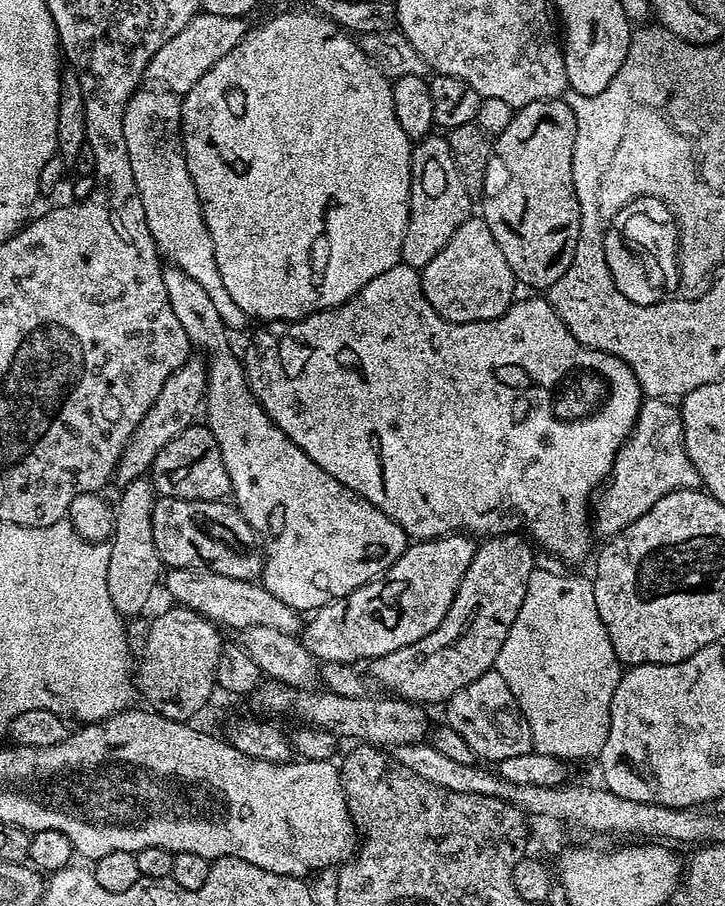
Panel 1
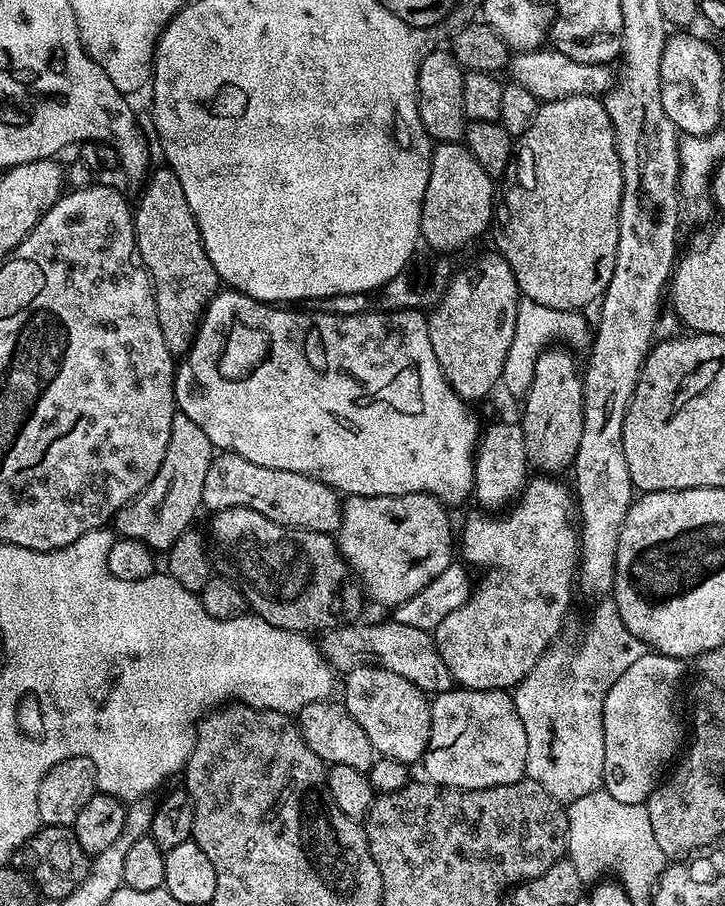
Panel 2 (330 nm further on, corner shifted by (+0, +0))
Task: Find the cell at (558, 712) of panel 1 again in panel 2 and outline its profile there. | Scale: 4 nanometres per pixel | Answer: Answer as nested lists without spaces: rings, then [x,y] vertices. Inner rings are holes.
[[[597,604],[600,605],[592,616],[592,625],[585,630],[576,652],[563,652],[559,646],[553,647],[512,692],[518,718],[522,718],[522,726],[526,726],[527,779],[538,782],[546,794],[565,806],[603,785],[604,699],[610,686],[646,654],[644,641],[622,622],[615,604]]]

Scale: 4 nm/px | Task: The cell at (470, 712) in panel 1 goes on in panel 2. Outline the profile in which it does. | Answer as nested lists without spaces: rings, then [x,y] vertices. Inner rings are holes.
[[[453,686],[448,692],[438,692],[431,697],[432,729],[428,749],[424,751],[423,775],[433,784],[447,788],[478,790],[490,786],[502,786],[518,782],[526,776],[526,726],[518,718],[518,710],[512,701],[512,692],[494,690],[474,690]]]

